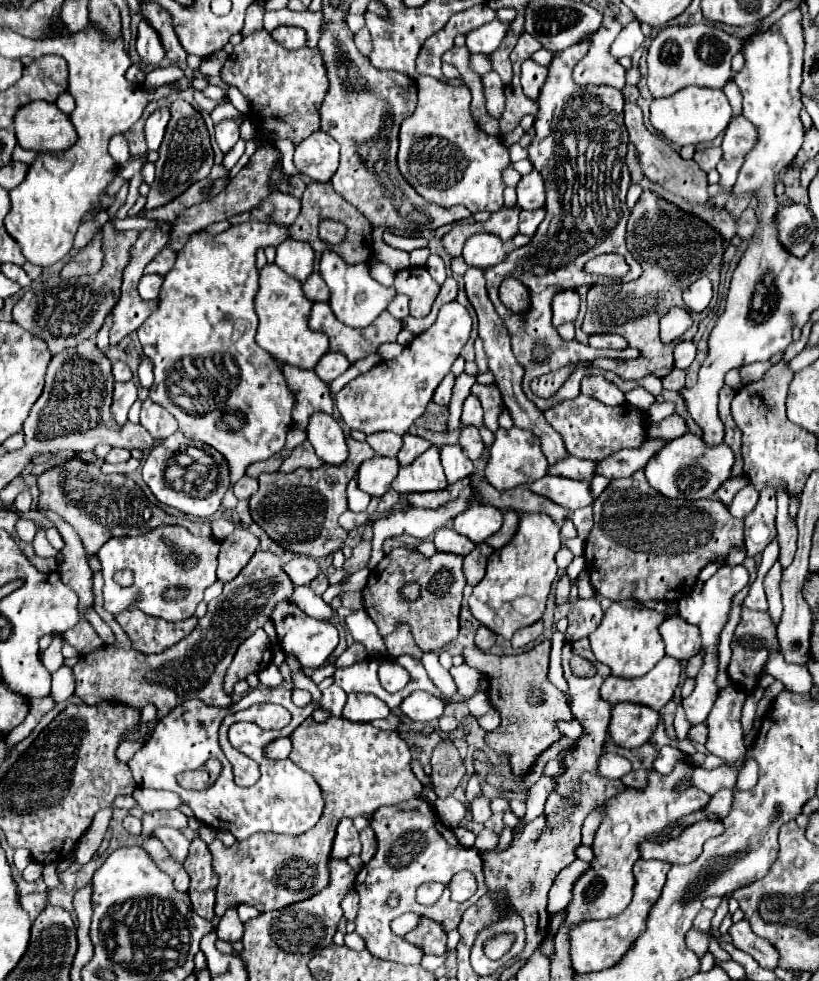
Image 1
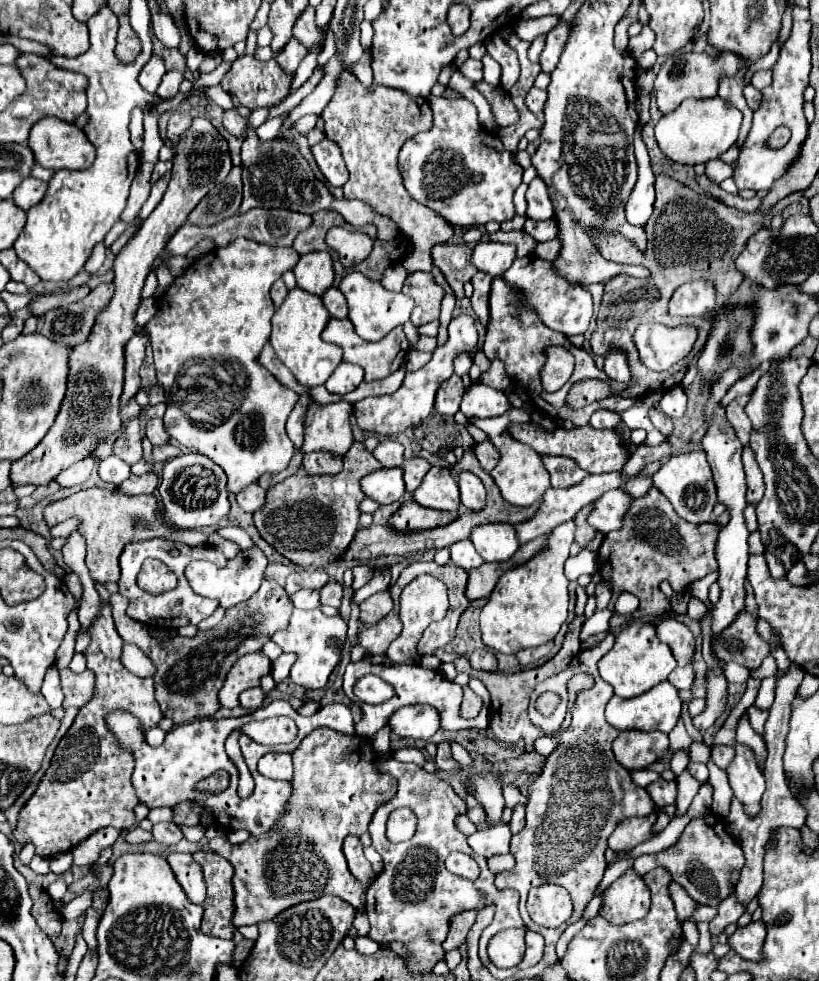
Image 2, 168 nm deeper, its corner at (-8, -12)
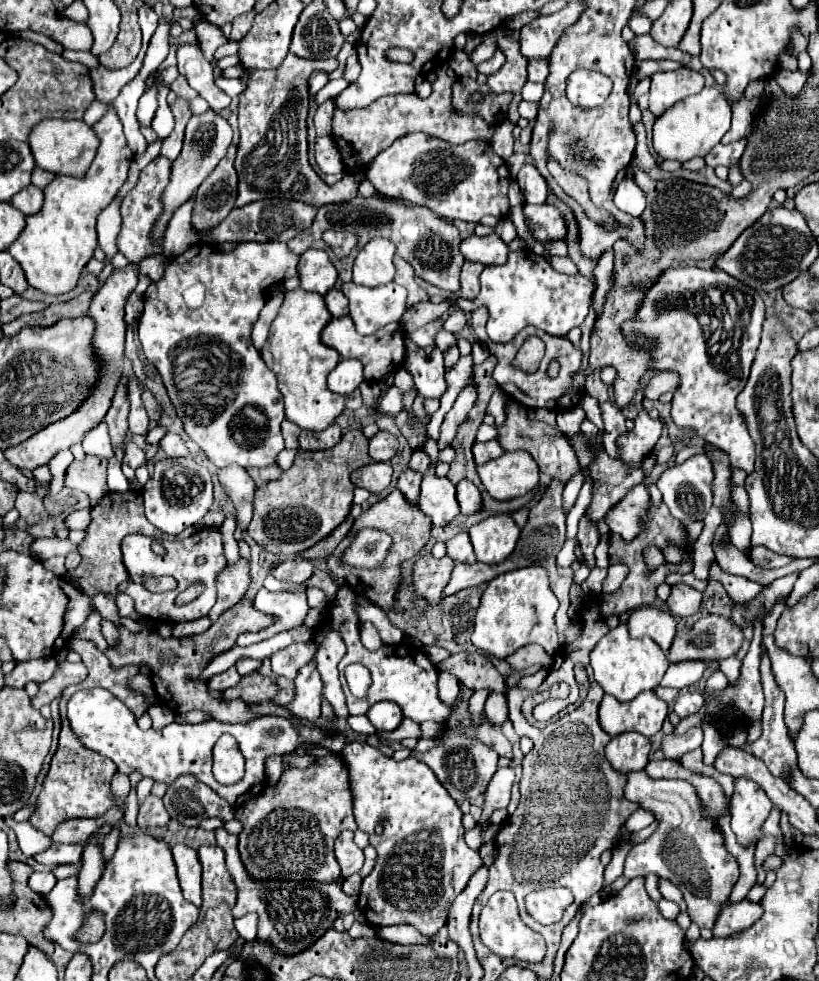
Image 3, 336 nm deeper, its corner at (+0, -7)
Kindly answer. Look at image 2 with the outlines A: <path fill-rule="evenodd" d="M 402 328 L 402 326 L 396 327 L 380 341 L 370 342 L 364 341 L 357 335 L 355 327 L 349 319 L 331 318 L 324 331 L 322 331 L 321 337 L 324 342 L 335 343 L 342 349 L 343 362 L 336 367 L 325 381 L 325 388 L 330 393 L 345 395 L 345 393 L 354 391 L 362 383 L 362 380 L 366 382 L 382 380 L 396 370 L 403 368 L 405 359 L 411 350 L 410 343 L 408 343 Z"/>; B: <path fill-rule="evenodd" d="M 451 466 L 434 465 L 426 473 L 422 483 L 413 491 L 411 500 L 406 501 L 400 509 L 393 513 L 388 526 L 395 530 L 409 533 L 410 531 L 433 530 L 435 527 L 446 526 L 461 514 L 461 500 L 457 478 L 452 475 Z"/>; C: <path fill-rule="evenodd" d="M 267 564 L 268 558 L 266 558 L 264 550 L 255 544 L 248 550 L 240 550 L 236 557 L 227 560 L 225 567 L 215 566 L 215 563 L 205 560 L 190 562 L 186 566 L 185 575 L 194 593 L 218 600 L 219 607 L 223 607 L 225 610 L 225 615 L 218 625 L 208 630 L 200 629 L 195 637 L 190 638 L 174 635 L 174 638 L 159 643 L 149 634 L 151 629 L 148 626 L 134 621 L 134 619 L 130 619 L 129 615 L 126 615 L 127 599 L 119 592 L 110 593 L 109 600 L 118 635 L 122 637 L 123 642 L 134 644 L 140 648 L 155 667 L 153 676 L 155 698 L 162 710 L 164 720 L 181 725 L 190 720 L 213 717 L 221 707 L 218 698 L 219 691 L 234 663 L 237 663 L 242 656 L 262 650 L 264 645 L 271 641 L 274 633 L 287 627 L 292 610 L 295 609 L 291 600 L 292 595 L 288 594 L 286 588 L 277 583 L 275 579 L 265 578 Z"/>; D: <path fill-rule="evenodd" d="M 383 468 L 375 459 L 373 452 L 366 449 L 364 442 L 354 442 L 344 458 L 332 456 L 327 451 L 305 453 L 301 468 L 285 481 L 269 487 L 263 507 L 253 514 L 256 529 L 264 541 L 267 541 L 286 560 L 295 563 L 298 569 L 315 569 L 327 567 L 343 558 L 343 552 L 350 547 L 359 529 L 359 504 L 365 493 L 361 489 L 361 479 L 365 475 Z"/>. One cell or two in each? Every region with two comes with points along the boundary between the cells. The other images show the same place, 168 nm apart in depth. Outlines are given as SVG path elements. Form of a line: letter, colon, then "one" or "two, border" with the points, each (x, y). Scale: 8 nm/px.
A: two, border (343, 362), (347, 361), (357, 364), (363, 371), (363, 379)
B: two, border (411, 500), (413, 499), (430, 509), (450, 511), (460, 509)
C: two, border (264, 577), (259, 587), (248, 598), (234, 606), (229, 606), (225, 610)
D: two, border (343, 458), (342, 468), (335, 475), (309, 475), (301, 467)

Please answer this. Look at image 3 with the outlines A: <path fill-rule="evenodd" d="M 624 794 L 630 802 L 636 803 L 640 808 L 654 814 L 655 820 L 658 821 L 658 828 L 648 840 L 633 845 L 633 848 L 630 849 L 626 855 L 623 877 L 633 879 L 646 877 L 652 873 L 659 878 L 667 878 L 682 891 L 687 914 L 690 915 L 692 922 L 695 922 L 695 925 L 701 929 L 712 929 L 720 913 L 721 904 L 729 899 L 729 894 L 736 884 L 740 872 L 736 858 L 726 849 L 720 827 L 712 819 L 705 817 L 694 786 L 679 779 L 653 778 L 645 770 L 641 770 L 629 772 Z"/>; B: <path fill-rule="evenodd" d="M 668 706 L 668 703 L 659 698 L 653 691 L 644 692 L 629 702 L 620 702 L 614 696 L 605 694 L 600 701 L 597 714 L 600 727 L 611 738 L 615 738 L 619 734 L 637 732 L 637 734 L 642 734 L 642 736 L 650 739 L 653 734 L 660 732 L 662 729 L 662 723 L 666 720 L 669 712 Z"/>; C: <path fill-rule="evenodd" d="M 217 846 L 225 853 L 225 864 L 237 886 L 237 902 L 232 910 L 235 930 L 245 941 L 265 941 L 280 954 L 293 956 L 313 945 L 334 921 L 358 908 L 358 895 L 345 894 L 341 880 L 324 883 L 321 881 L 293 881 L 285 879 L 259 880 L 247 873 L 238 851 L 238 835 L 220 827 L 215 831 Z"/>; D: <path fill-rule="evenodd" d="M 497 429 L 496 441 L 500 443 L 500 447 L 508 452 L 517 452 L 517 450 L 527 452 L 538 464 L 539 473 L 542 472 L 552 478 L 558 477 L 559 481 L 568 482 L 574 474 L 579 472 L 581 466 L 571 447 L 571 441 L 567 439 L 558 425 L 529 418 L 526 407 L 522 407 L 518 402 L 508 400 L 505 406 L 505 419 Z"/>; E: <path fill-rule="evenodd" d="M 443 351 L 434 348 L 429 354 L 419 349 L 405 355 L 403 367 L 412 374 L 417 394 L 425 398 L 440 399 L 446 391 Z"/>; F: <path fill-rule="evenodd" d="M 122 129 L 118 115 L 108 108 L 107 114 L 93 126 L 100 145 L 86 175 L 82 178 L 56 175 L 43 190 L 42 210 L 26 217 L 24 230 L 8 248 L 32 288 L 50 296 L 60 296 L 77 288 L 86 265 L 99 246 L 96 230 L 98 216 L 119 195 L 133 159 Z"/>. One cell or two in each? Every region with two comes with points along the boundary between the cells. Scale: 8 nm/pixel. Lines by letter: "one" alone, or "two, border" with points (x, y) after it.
A: one
B: one
C: two, border (235, 919), (248, 912), (255, 912), (258, 916), (256, 932), (258, 939)
D: one
E: one
F: one

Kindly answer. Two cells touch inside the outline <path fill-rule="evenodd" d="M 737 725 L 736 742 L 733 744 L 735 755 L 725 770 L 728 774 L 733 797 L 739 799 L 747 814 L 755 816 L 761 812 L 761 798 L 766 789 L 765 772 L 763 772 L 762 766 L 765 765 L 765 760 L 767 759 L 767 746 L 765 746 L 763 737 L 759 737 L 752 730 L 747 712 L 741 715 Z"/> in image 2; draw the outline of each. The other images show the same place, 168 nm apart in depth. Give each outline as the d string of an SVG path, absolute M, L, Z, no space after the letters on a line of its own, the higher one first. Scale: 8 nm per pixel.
M747 712L741 715L737 725L735 741L745 743L745 745L752 748L759 766L762 767L765 765L765 760L767 759L767 746L765 746L763 737L759 737L757 734L755 734L755 731L752 730Z
M735 742L733 744L735 755L726 770L728 774L729 784L733 791L733 797L737 797L739 802L745 807L745 811L749 815L756 815L761 812L761 798L765 794L765 772L757 762L756 755L752 748L745 743Z

